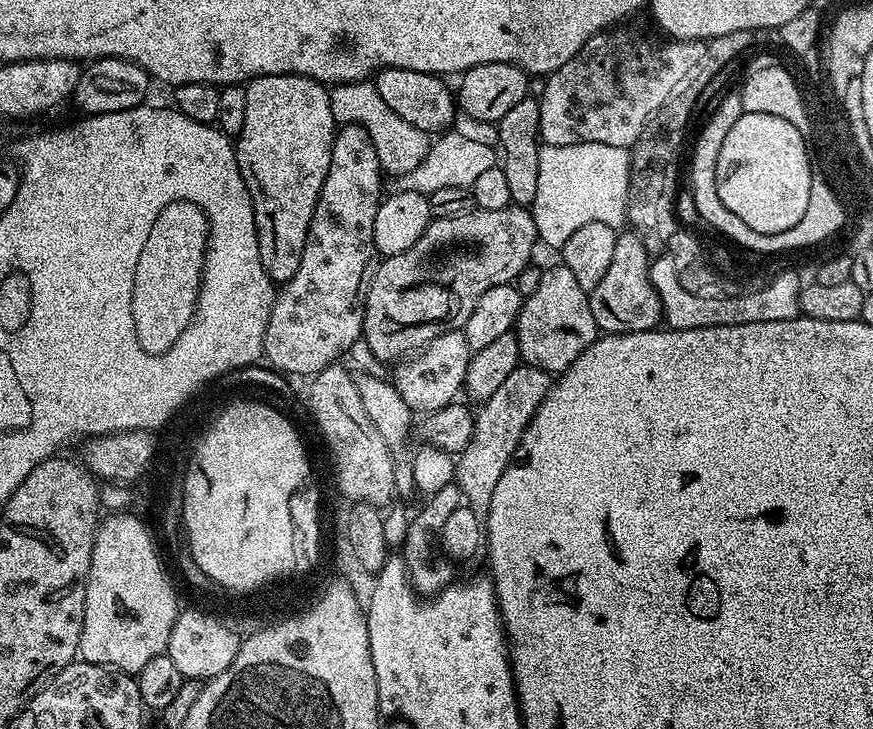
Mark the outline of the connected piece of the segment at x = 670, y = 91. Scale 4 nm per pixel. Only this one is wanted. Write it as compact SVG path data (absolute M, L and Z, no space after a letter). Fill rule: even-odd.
M616 26L611 30L600 32L597 36L592 36L582 46L582 50L578 54L574 54L574 58L570 58L570 62L566 62L558 71L551 73L547 77L548 80L544 84L544 89L538 93L540 101L540 134L539 139L544 144L550 146L574 146L575 144L601 144L602 146L618 146L625 150L631 149L636 143L637 138L642 134L642 130L649 122L652 116L666 102L666 98L670 98L674 94L677 86L682 86L682 82L686 80L694 72L694 67L698 66L699 60L702 58L702 50L705 41L703 40L673 40L665 38L663 35L655 34L651 36L648 32L639 32L636 28L624 28L625 26Z

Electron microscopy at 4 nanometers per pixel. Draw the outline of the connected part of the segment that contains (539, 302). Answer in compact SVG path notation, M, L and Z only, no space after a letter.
M557 266L542 271L538 290L521 303L514 335L520 347L521 361L549 374L567 370L597 340L598 329L588 313L588 297L568 268Z

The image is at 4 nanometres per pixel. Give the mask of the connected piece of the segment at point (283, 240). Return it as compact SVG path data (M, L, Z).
M286 74L255 76L247 81L245 94L245 124L235 145L236 161L243 169L244 179L255 189L251 193L252 209L255 212L258 259L264 267L263 273L274 282L287 282L294 278L302 262L312 216L330 170L332 142L336 139L338 124L331 113L329 89L319 80Z

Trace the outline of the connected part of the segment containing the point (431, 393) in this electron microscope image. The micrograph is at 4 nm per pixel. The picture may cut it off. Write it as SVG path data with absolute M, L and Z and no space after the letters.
M463 331L447 332L428 341L419 354L408 358L413 358L413 360L405 359L403 362L397 363L395 365L396 373L390 376L391 384L413 413L437 412L453 403L461 395L472 354L473 350L466 342Z

